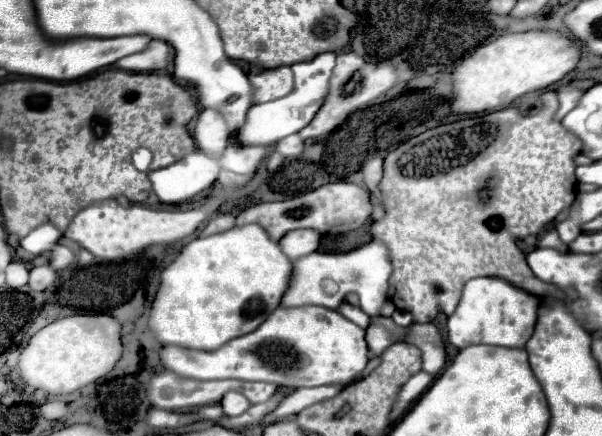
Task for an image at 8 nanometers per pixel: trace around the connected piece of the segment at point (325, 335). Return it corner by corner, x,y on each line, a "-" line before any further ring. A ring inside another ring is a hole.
278,307
256,331
228,341
216,351
192,351
168,345
160,351
164,369
188,379
266,381
282,387
348,385
368,363
366,331
342,313
326,307

